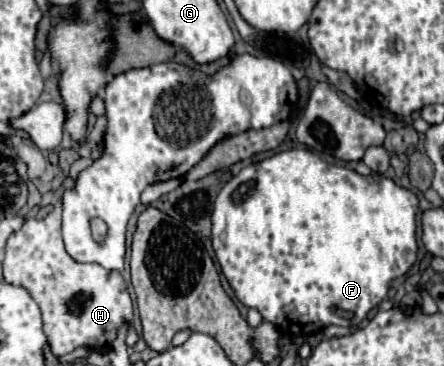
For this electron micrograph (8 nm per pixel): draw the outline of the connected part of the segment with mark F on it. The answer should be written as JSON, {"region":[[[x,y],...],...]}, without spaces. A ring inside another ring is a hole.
{"region":[[[294,148],[294,150],[278,152],[278,154],[262,160],[262,162],[258,162],[258,164],[250,164],[250,166],[242,168],[240,174],[236,174],[220,190],[220,194],[214,202],[214,212],[212,212],[212,244],[214,244],[216,258],[222,266],[224,276],[228,278],[230,286],[236,292],[236,298],[244,306],[256,308],[262,314],[262,318],[268,320],[268,322],[274,322],[278,329],[284,332],[282,334],[308,336],[312,332],[318,332],[318,330],[326,328],[328,324],[357,327],[366,318],[366,314],[388,296],[390,280],[394,280],[396,276],[406,274],[410,270],[410,266],[416,262],[416,212],[418,212],[416,196],[410,190],[406,190],[402,186],[396,186],[390,178],[386,178],[382,174],[360,176],[358,172],[354,172],[350,168],[320,160],[310,150]]]}

